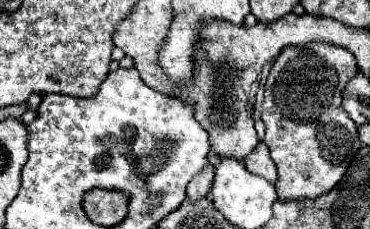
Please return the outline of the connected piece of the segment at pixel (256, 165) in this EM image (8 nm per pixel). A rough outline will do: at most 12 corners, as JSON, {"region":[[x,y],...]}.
{"region":[[260,142],[244,166],[268,182],[276,184],[278,172],[270,152]]}

